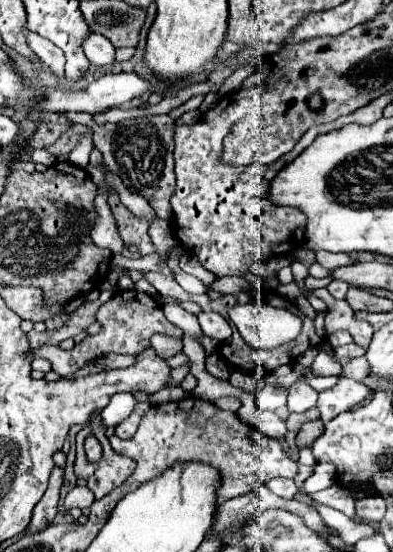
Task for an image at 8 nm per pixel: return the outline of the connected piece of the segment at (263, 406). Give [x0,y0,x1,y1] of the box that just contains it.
[256,384,288,412]

